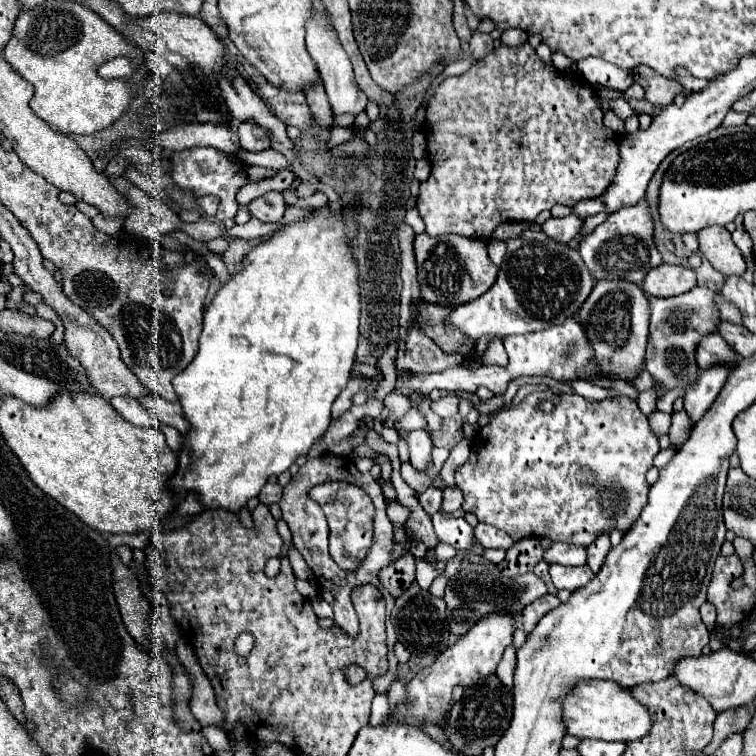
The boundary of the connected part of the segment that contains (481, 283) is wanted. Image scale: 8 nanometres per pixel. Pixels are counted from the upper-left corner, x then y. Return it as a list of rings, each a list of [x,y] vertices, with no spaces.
[[[426,233],[416,235],[414,255],[418,267],[420,297],[424,303],[440,307],[458,307],[484,295],[496,281],[498,267],[494,267],[486,253],[486,243],[480,239],[468,239],[462,235],[428,237]]]

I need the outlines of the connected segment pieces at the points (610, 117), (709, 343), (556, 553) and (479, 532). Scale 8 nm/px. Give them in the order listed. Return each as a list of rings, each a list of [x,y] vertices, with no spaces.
[[[612,111],[604,115],[604,125],[606,125],[608,129],[612,129],[616,135],[624,135],[624,133],[626,133],[626,129],[624,129],[624,121],[620,121]]]
[[[712,333],[712,337],[704,337],[696,349],[696,361],[700,369],[710,369],[720,363],[740,363],[740,355],[724,341],[720,333]]]
[[[552,543],[550,547],[544,549],[544,561],[560,565],[584,565],[586,549],[568,543]]]
[[[478,523],[474,533],[476,533],[476,539],[480,539],[480,545],[488,547],[488,549],[504,549],[504,551],[508,551],[514,545],[514,541],[504,531],[492,529],[490,525],[484,525],[484,523]]]

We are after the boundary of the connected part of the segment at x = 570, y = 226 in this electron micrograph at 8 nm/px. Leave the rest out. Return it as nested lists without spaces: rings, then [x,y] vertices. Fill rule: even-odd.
[[[568,215],[568,217],[560,217],[560,219],[550,217],[550,219],[542,225],[542,231],[544,231],[548,237],[556,239],[556,241],[568,243],[568,241],[574,239],[574,235],[580,231],[582,223],[584,223],[584,221],[578,219],[576,215]]]

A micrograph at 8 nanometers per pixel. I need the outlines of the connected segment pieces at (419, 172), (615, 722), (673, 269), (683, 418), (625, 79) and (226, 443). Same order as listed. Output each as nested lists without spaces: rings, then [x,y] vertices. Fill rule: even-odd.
[[[422,157],[416,161],[416,171],[414,171],[414,177],[418,181],[426,181],[430,177],[430,171],[432,171],[432,165],[428,161],[428,157]]]
[[[580,681],[572,687],[562,699],[562,721],[568,735],[598,741],[630,743],[644,737],[650,729],[648,711],[630,697],[628,689],[616,687],[612,681]]]
[[[662,263],[648,271],[640,287],[644,293],[654,297],[674,297],[696,287],[696,273],[690,267]]]
[[[674,411],[672,413],[672,425],[670,425],[670,431],[668,431],[668,437],[670,437],[670,447],[674,449],[680,449],[688,437],[690,437],[690,421],[688,421],[688,414],[686,411]]]
[[[590,57],[578,63],[578,69],[582,73],[582,77],[588,83],[598,83],[602,87],[610,87],[616,91],[624,91],[632,85],[632,73],[624,71],[604,59],[598,57]]]
[[[336,213],[330,219],[324,219],[322,215],[312,215],[306,221],[292,223],[284,227],[280,233],[274,233],[268,241],[260,243],[254,247],[244,259],[242,259],[242,269],[238,275],[232,275],[230,281],[220,287],[212,303],[208,305],[204,313],[204,329],[200,333],[200,347],[192,363],[178,373],[172,379],[172,387],[178,395],[178,403],[184,411],[184,417],[190,425],[188,433],[182,435],[182,447],[178,451],[178,471],[176,475],[168,481],[168,489],[172,489],[174,497],[182,497],[186,493],[194,493],[198,501],[206,509],[226,509],[234,515],[238,515],[244,505],[258,497],[262,487],[266,485],[270,475],[282,475],[290,469],[290,465],[300,457],[310,451],[310,447],[326,433],[330,427],[330,409],[340,391],[344,391],[354,359],[356,359],[356,343],[358,343],[358,317],[360,317],[360,295],[358,295],[358,269],[356,261],[352,261],[352,251],[348,247],[348,241],[354,237],[356,225],[352,223],[352,215],[348,217],[336,217]]]

